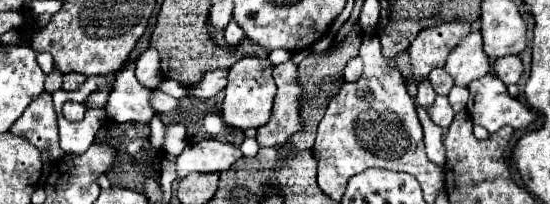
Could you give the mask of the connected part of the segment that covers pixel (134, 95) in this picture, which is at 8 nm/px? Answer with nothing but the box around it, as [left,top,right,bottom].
[105,60,155,122]

